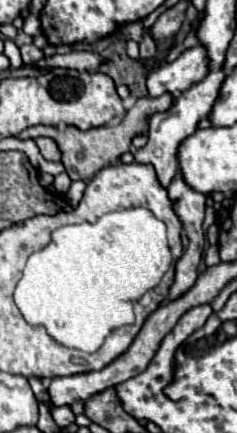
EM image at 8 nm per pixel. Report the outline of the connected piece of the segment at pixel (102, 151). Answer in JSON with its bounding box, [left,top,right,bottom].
[17,93,174,181]

